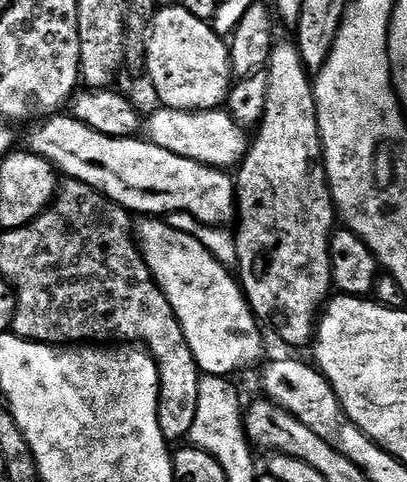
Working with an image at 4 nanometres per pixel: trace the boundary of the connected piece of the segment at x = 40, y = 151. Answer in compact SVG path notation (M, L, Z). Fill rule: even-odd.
M55 114L31 128L34 129L30 132L29 151L37 156L43 156L57 166L63 177L92 186L97 192L103 192L109 200L116 202L131 214L142 212L138 214L149 214L154 218L162 218L167 214L185 214L187 217L195 216L204 226L226 226L229 220L231 223L235 219L236 180L229 171L211 168L200 162L180 157L179 154L169 153L168 150L161 149L160 146L144 138L122 139L105 136L96 129L89 128L84 122L74 119L70 114Z

